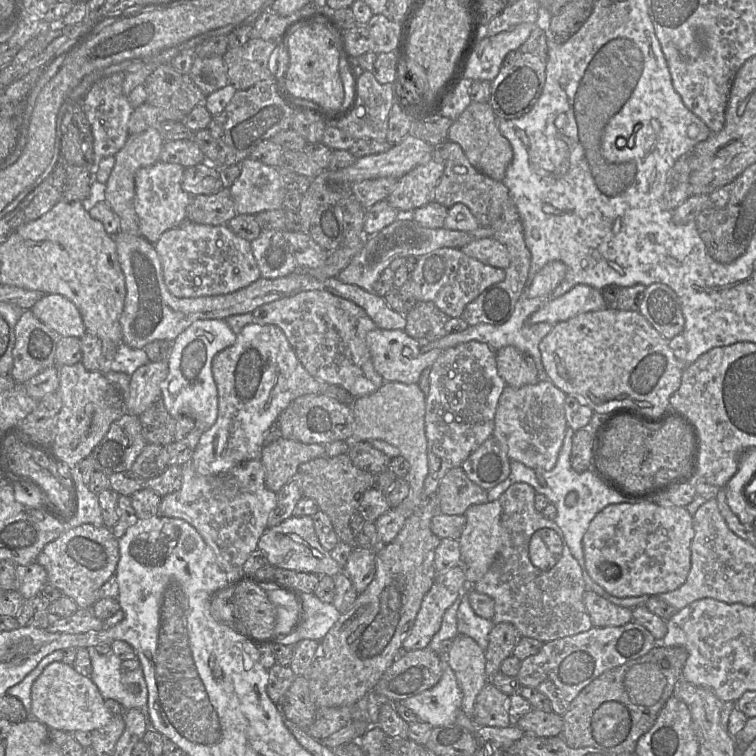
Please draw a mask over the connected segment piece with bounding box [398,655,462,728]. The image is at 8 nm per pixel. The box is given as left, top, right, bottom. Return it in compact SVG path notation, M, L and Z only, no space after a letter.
M440 655L440 659L442 676L439 682L422 693L398 702L413 711L419 721L433 728L455 723L462 705L462 691L454 671L448 665L447 655Z

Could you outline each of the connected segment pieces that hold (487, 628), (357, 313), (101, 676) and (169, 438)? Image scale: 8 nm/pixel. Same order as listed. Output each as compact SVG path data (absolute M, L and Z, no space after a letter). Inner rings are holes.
M467 585L466 595L463 596L462 602L457 611L457 630L458 634L466 635L474 639L482 650L486 651L489 644L489 634L494 626L492 620L478 616L469 600L468 591L473 585Z
M325 290L301 291L256 308L254 322L282 329L310 375L346 390L354 399L376 392L385 382L375 371L366 336L376 327L367 313L350 300Z
M95 646L88 648L92 673L90 678L105 700L119 702L125 710L137 708L148 718L148 688L142 668L133 671L122 667L122 660L113 651L99 654ZM123 684L137 684L139 692L133 694Z
M162 397L138 417L147 444L166 446L174 441L177 420L168 413Z

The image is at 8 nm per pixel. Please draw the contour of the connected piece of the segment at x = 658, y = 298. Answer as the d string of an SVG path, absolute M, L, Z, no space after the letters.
M653 283L646 287L638 312L667 340L684 329L685 319L679 299L665 284Z

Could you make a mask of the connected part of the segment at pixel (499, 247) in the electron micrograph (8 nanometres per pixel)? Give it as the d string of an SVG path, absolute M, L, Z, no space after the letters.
M494 238L477 239L460 249L467 256L495 268L506 269L510 264L507 249Z

